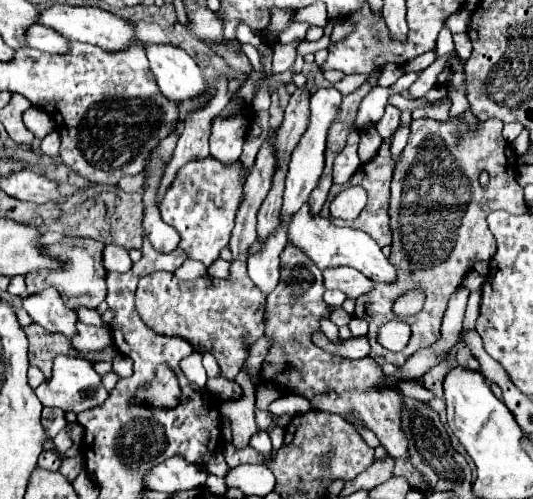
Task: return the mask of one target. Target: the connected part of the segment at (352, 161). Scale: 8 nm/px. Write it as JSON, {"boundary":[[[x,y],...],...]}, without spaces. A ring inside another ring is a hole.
{"boundary":[[[352,129],[348,133],[348,141],[346,141],[346,147],[342,149],[342,153],[336,157],[334,161],[334,169],[332,169],[332,179],[334,183],[340,183],[344,185],[354,173],[356,169],[360,167],[360,159],[358,159],[358,141],[360,141],[360,131]]]}

